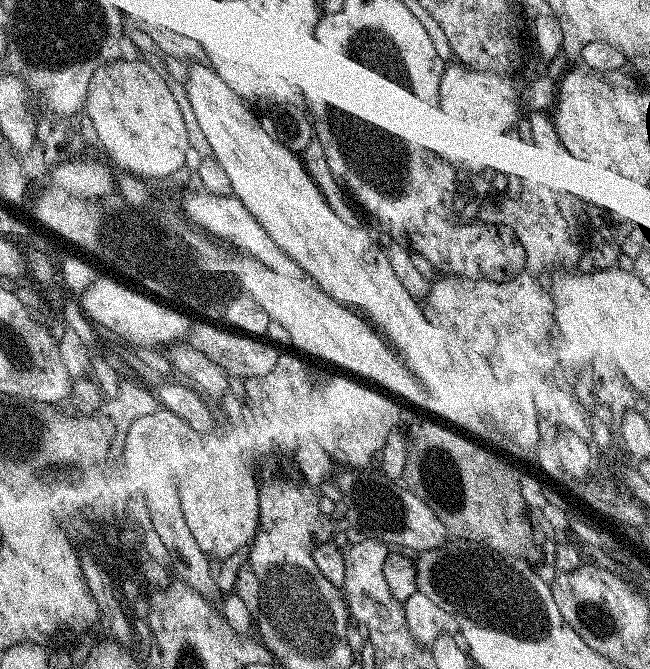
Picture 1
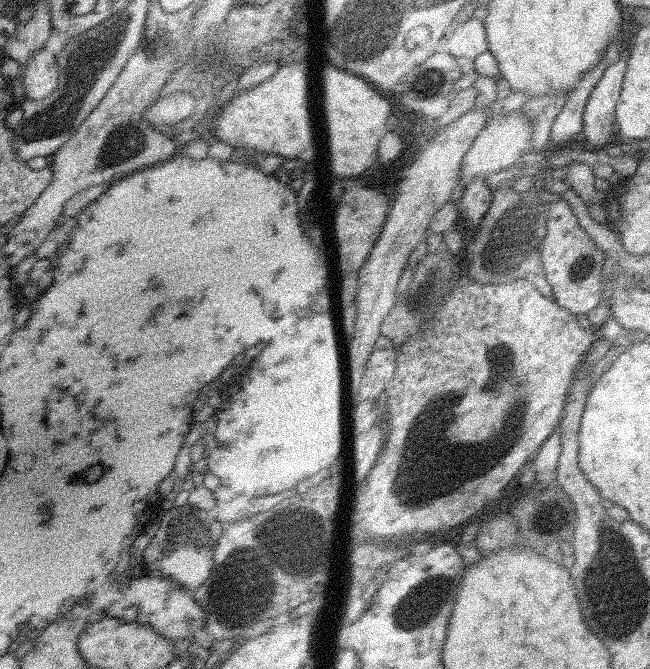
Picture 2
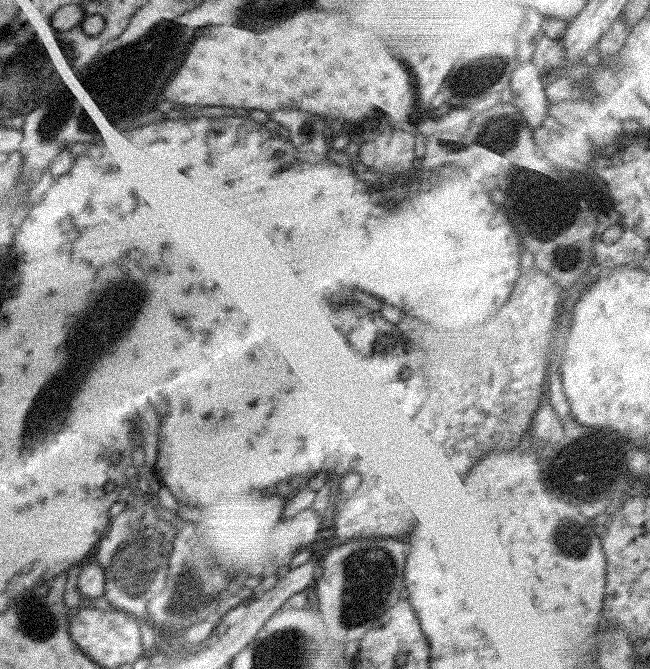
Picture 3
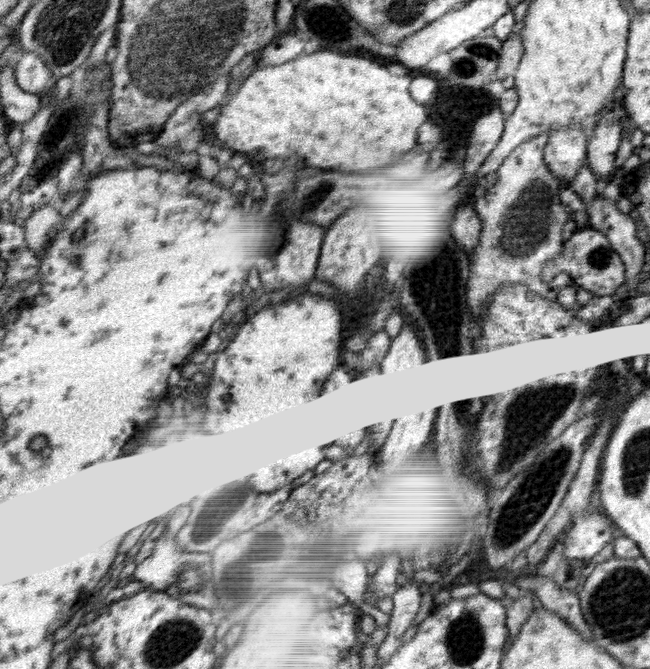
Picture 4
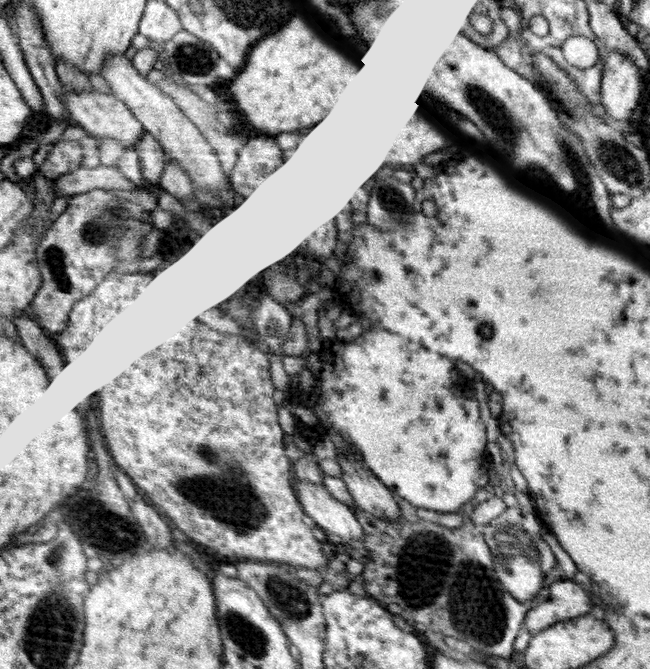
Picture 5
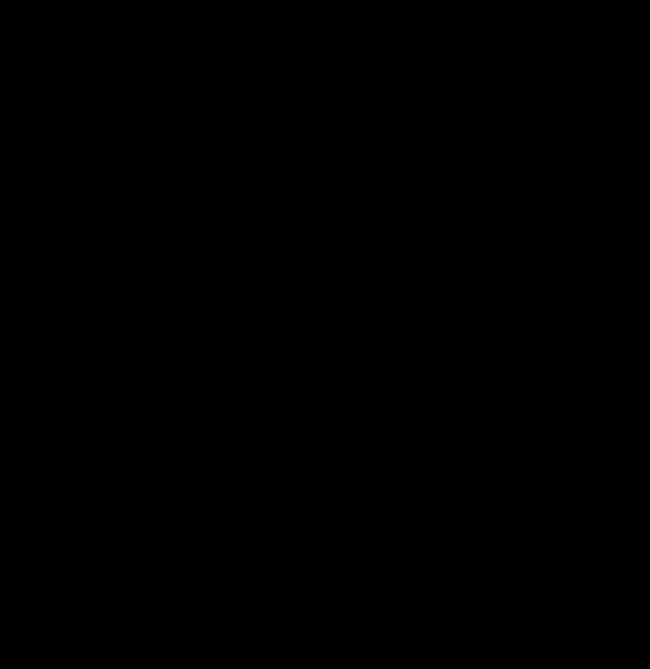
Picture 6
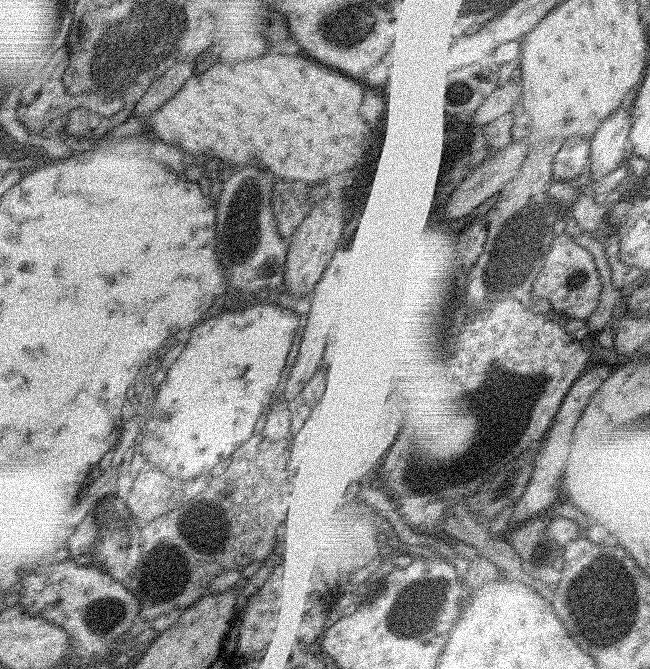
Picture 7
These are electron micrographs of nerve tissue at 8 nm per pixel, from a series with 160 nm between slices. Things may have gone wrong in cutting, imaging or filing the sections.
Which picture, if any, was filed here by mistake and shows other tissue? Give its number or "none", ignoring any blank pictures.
1

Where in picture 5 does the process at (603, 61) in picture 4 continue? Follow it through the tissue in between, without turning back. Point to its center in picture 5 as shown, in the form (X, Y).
(91, 0)

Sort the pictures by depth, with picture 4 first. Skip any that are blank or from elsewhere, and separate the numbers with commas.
4, 7, 2, 5, 3

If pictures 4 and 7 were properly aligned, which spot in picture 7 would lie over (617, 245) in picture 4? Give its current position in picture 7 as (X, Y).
(600, 267)

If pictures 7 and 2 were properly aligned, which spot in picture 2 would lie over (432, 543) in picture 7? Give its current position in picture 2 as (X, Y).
(438, 536)

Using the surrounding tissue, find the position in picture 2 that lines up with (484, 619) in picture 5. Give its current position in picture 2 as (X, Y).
(232, 603)

